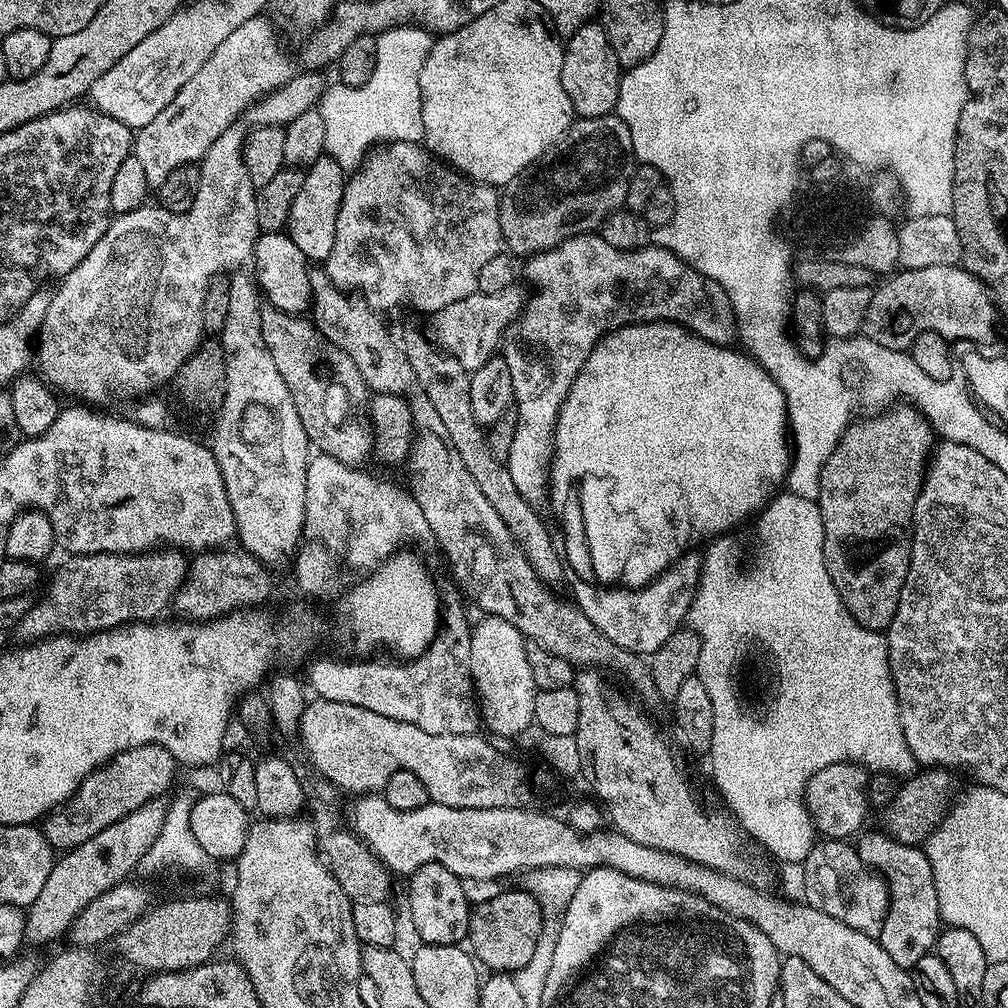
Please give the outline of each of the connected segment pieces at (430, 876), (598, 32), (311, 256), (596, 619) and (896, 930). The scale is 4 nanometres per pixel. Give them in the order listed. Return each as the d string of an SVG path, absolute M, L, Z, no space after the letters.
M423 864L411 872L407 880L408 916L420 940L425 944L459 945L467 937L470 915L470 903L460 877L441 864Z
M583 24L573 36L567 37L563 49L562 90L566 90L566 98L570 98L573 113L586 120L615 113L622 69L604 25Z
M327 154L319 156L313 164L307 165L304 177L302 178L302 187L298 189L298 195L294 197L294 206L290 206L290 218L286 229L288 236L302 250L304 257L309 262L323 262L330 258L330 250L334 250L334 228L338 226L338 210L342 206L342 194L346 183L346 173L334 158Z
M689 550L656 580L649 580L640 588L605 586L591 579L576 580L570 596L582 614L586 614L586 618L590 618L590 622L594 622L596 629L610 638L614 646L622 646L622 650L648 658L687 621L692 599L700 584L701 559L699 551Z
M883 830L867 832L859 837L860 841L855 841L854 847L858 858L862 858L864 864L879 874L886 885L888 913L878 939L882 950L886 950L886 954L890 954L898 966L911 970L918 958L929 955L935 949L936 939L942 931L938 890L934 886L928 855L923 847L898 842Z

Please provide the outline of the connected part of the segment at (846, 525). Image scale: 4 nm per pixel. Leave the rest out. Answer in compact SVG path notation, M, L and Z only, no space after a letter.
M893 406L885 411L869 414L853 422L853 424L844 431L842 438L838 442L838 446L834 446L830 458L822 466L818 503L821 512L822 526L825 532L824 561L826 562L826 570L834 582L834 586L838 590L838 594L846 606L846 610L863 628L869 628L875 632L884 632L891 626L894 614L898 610L902 586L906 582L906 574L908 573L908 560L912 556L912 533L910 531L912 527L912 511L914 510L914 502L920 493L920 487L924 484L924 474L932 455L933 447L934 433L931 424L929 424L924 415L922 415L917 408L911 406Z

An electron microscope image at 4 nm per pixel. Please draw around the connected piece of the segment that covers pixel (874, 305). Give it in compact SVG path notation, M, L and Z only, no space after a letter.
M959 263L927 266L922 269L905 268L889 275L885 280L888 281L884 285L881 283L872 293L870 310L866 310L866 318L862 329L863 335L869 336L874 342L878 342L878 346L886 346L890 350L903 352L911 349L914 338L918 338L918 334L923 332L933 332L949 342L968 340L964 342L984 346L991 341L988 339L996 332L998 313L996 303L992 301L991 292L978 277L970 274Z

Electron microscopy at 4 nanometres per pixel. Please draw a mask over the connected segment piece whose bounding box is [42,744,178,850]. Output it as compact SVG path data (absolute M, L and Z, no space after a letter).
M146 744L126 750L107 760L100 768L95 768L78 786L78 790L59 808L49 812L42 820L42 831L49 844L56 850L77 848L86 838L94 838L98 830L106 830L138 806L159 800L172 784L178 765L176 759L157 744Z

